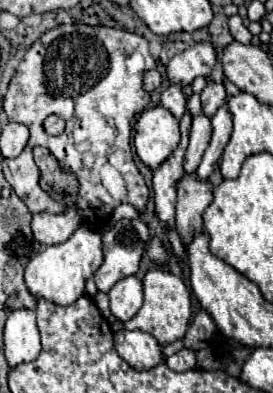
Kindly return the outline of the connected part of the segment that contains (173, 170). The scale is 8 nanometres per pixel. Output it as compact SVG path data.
M186 111L180 119L180 133L182 141L178 149L154 171L154 203L156 203L156 213L160 221L166 227L174 227L174 211L176 211L176 185L178 181L186 175L182 169L184 153L188 147L188 135L190 135L190 125L192 125L192 115Z

